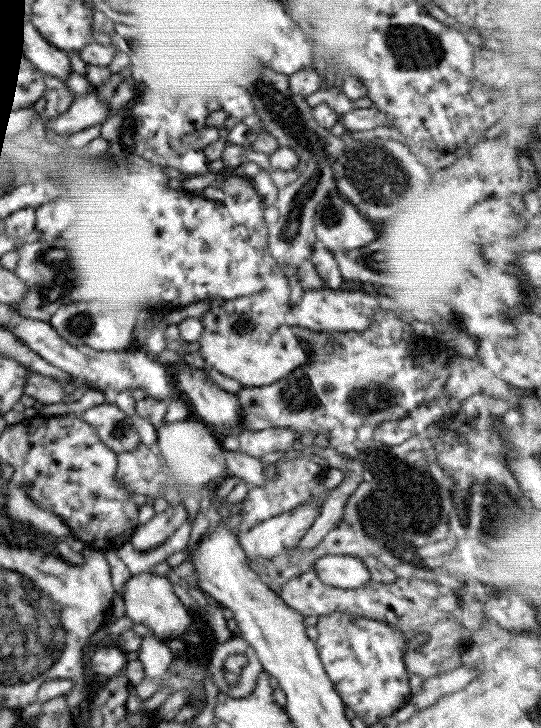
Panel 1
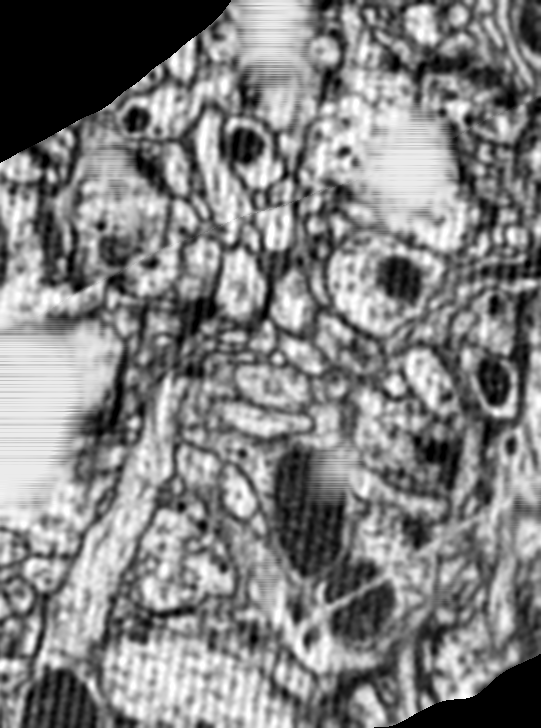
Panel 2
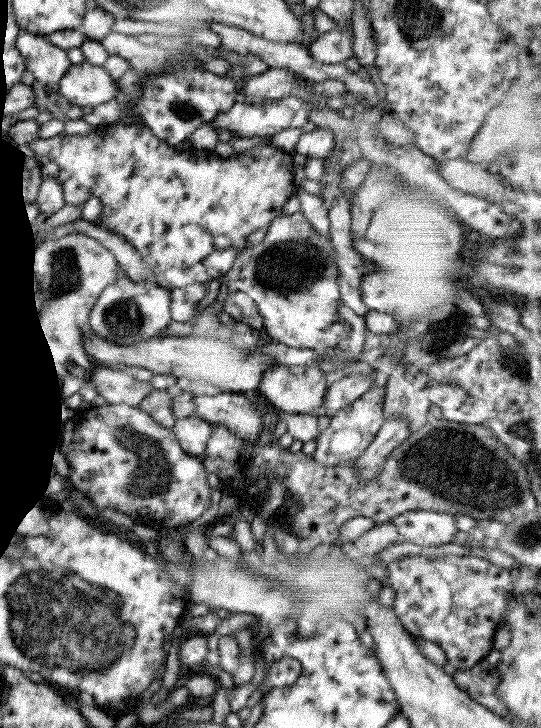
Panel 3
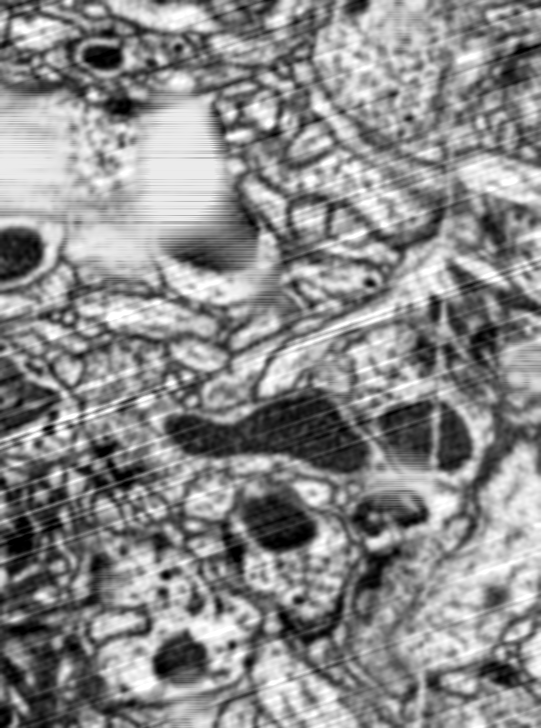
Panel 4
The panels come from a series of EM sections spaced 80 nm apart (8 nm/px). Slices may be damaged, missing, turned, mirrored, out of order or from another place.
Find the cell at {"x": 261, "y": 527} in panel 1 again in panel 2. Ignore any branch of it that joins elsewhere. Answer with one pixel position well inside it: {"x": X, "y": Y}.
{"x": 254, "y": 421}

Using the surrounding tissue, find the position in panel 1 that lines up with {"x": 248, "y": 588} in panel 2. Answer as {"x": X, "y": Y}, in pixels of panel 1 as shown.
{"x": 431, "y": 622}

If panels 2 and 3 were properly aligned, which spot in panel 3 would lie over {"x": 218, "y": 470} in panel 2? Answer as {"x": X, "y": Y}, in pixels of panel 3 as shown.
{"x": 391, "y": 530}

